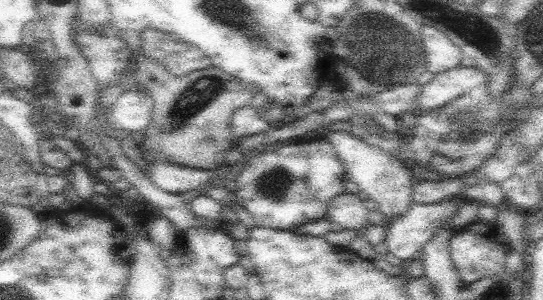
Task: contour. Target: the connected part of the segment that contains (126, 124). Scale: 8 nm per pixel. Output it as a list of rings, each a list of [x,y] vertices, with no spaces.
[[[136,87],[124,90],[108,111],[109,122],[117,129],[141,137],[152,119],[154,104],[151,97]]]

